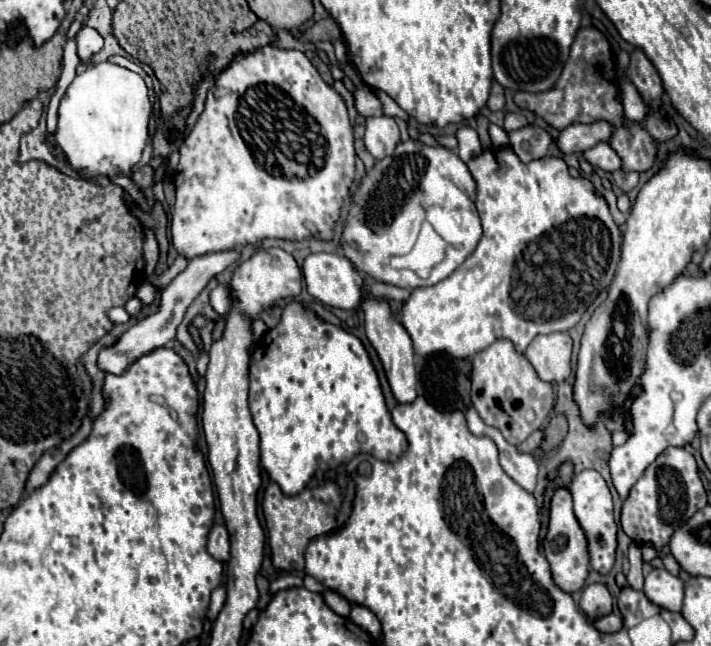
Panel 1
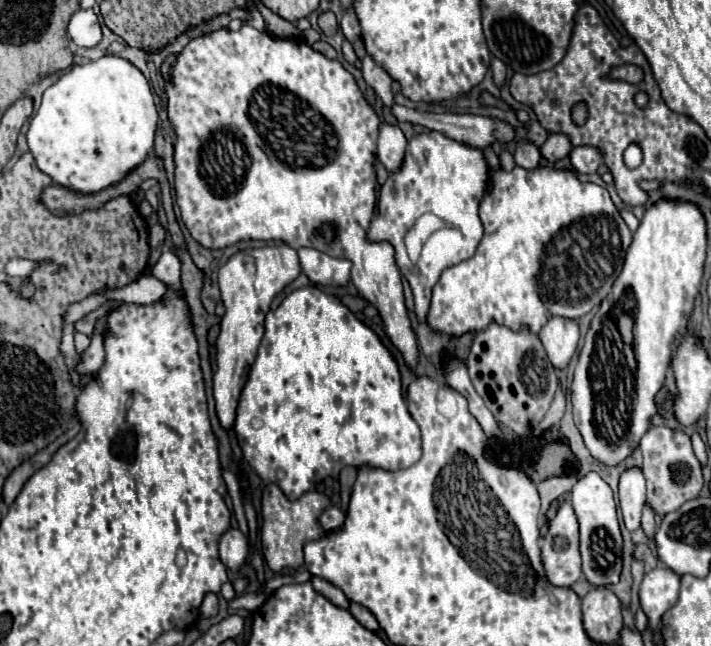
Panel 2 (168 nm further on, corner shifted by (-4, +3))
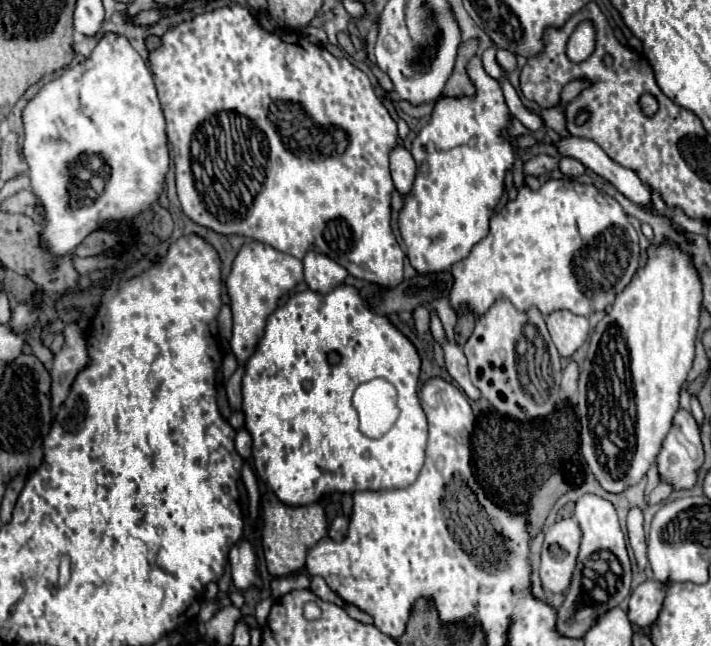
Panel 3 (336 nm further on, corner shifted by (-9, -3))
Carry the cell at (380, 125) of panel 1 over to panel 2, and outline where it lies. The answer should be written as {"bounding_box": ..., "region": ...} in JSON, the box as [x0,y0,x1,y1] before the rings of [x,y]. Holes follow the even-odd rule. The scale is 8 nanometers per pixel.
{"bounding_box":[377,123,407,173],"region":[[[383,123],[379,129],[379,141],[377,141],[377,157],[387,167],[389,173],[395,173],[401,169],[403,157],[407,149],[407,139],[403,131],[397,125]]]}

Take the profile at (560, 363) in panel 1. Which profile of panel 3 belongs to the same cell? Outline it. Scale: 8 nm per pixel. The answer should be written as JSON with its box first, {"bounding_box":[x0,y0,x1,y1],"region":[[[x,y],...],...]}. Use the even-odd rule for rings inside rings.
{"bounding_box":[546,311,588,357],"region":[[[554,311],[546,317],[546,325],[560,357],[572,357],[588,339],[588,319],[570,311]]]}

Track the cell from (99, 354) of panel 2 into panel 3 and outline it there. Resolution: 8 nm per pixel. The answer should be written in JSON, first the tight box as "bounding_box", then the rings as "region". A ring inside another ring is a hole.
{"bounding_box":[50,323,90,411],"region":[[[70,323],[64,329],[64,335],[66,335],[66,343],[64,343],[62,351],[56,355],[56,359],[52,363],[52,369],[50,369],[50,373],[52,373],[52,403],[54,403],[54,411],[70,395],[70,387],[72,387],[76,375],[82,369],[86,369],[88,363],[90,363],[84,333],[78,329],[78,325]]]}

